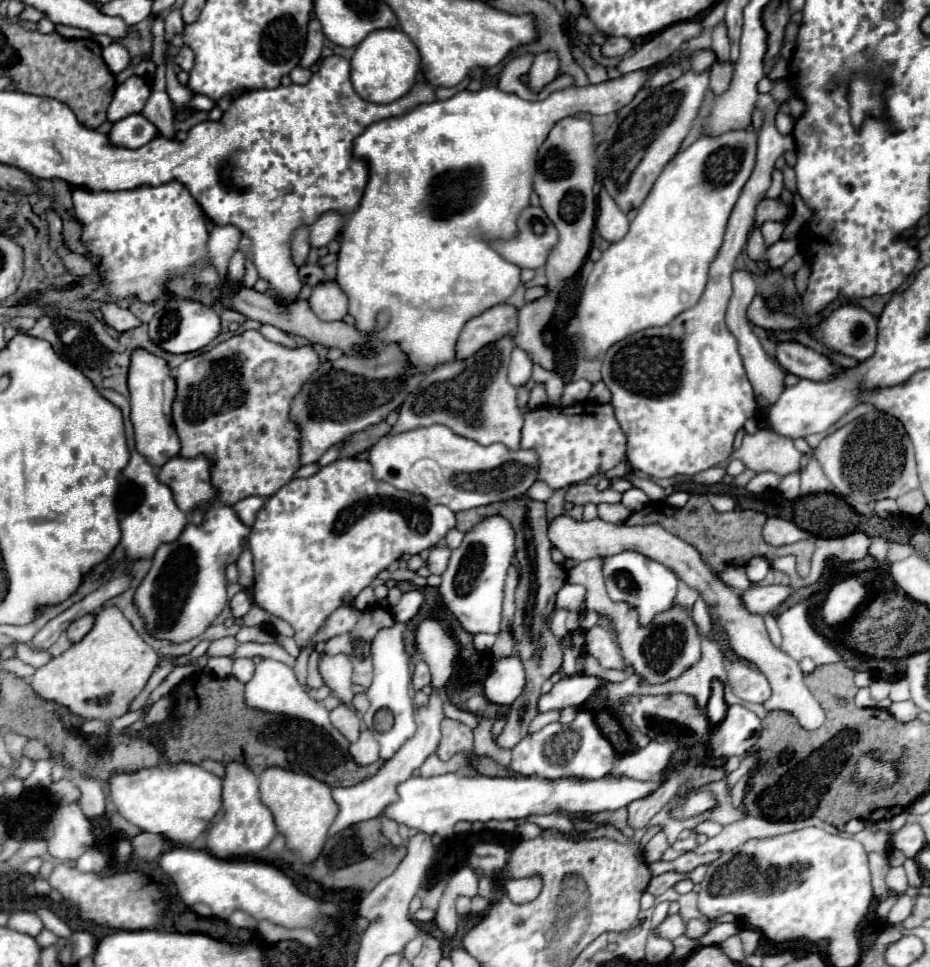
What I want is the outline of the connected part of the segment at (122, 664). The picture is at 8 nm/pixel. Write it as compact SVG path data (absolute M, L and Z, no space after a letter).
M103 607L95 613L93 629L69 651L41 667L33 677L33 689L49 701L67 705L83 719L109 719L127 713L129 703L149 681L159 655L139 637L121 609Z

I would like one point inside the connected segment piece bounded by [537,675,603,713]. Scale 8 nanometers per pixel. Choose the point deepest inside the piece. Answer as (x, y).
(575, 690)

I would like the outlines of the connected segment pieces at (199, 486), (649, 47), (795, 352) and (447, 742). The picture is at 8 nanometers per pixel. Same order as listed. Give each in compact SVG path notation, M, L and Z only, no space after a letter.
M171 457L159 469L157 477L173 491L177 507L189 513L215 497L215 489L209 481L209 475L211 475L211 461L205 457L193 457L193 459Z
M681 21L675 23L667 29L663 29L661 33L657 33L653 39L649 39L647 43L643 43L633 57L625 57L619 63L619 71L621 73L631 73L631 71L639 71L645 67L651 67L663 59L667 59L671 53L675 53L685 41L699 37L703 33L703 25L697 21Z
M793 341L777 343L777 361L785 371L803 379L813 379L813 381L829 379L833 373L841 371L841 367L831 363L823 353L817 353Z
M445 719L441 723L441 731L443 731L443 737L441 737L441 743L437 747L439 759L449 761L455 753L461 753L461 751L471 753L473 733L467 725L463 725L459 721L453 721L453 719Z

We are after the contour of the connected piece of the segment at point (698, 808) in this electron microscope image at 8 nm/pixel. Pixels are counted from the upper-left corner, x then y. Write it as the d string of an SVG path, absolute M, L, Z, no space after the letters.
M707 789L691 791L685 799L683 799L683 793L681 793L681 803L671 815L673 817L691 817L691 815L699 815L699 813L711 809L713 805L715 805L713 795Z

